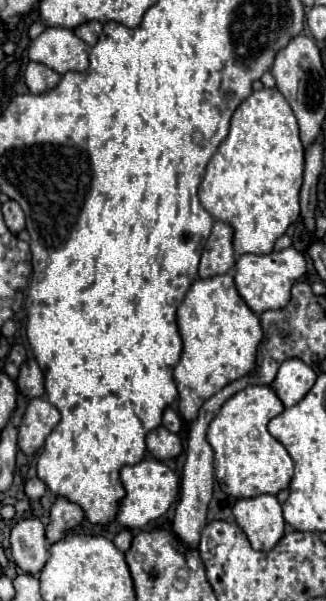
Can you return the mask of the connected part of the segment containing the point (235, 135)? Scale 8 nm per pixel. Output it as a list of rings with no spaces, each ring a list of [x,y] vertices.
[[[277,88],[253,92],[233,114],[227,138],[207,164],[205,178],[199,186],[203,208],[215,218],[233,228],[235,254],[269,254],[279,236],[283,236],[299,218],[299,190],[303,184],[303,144],[299,140],[297,118]]]

